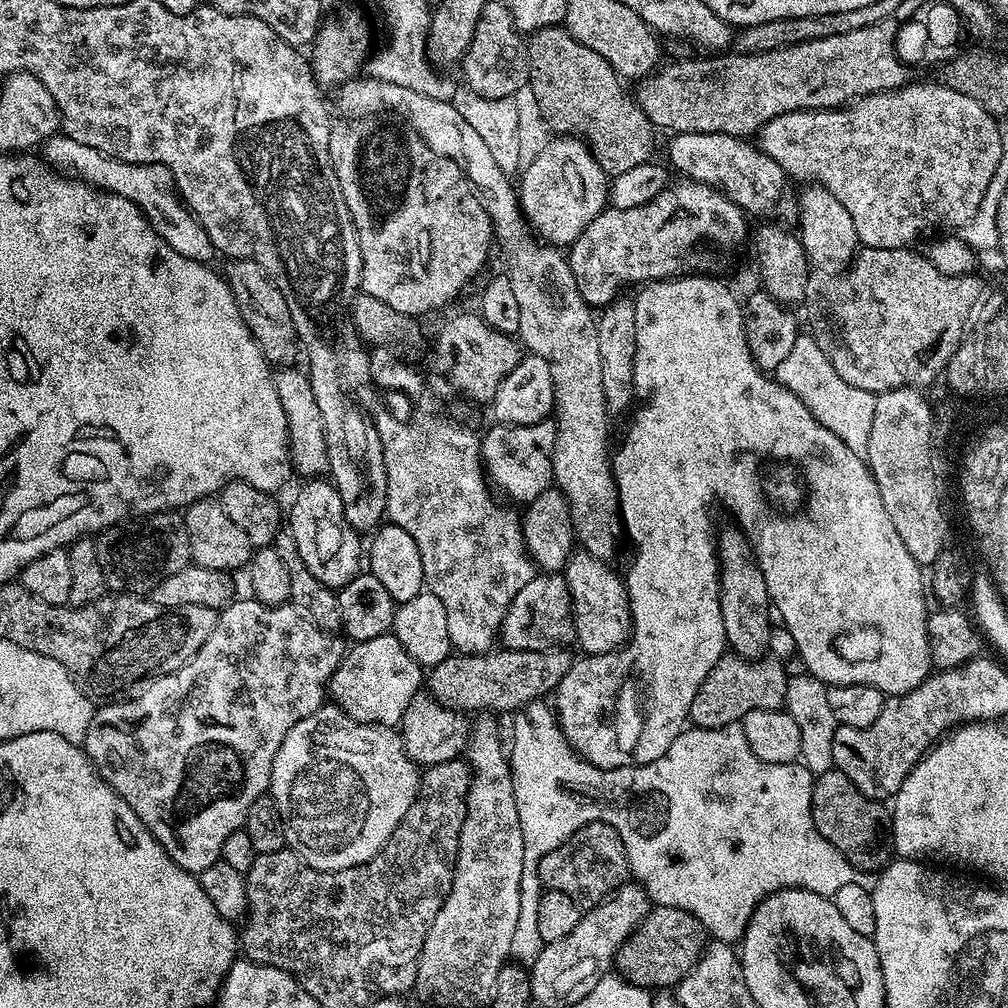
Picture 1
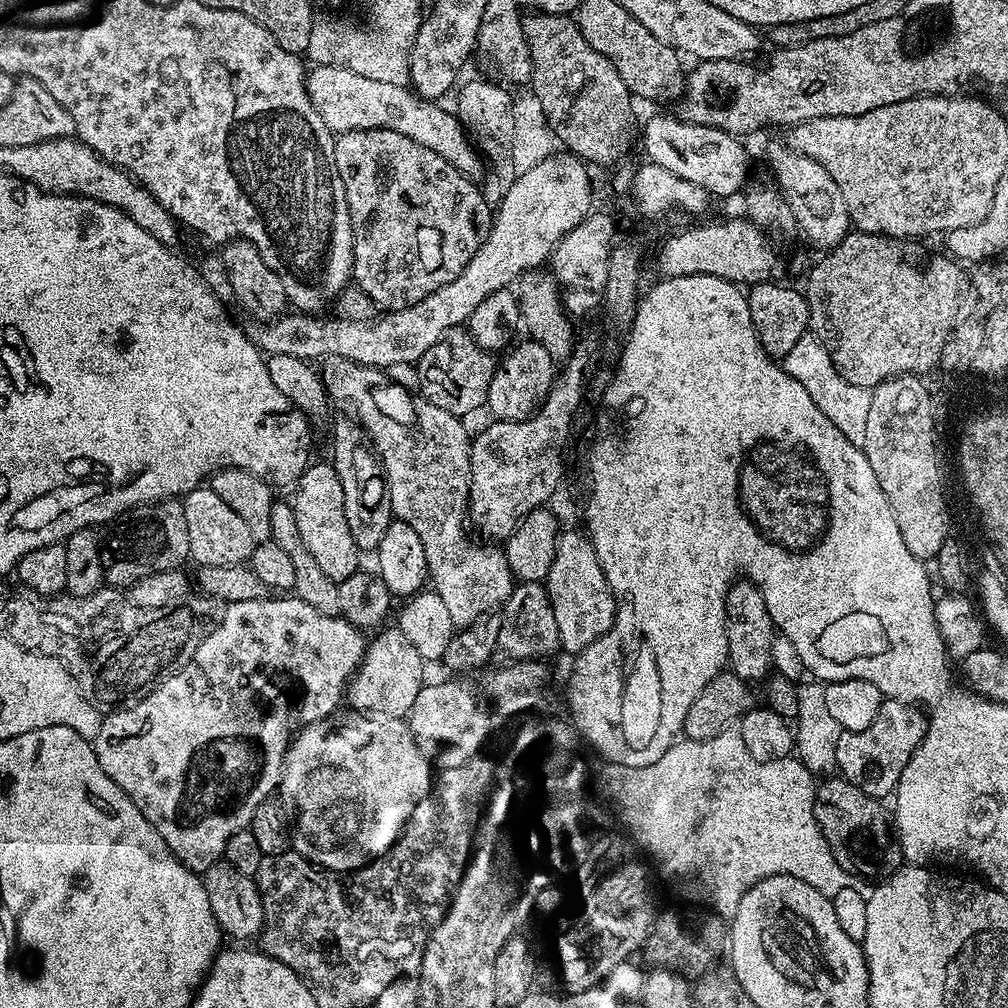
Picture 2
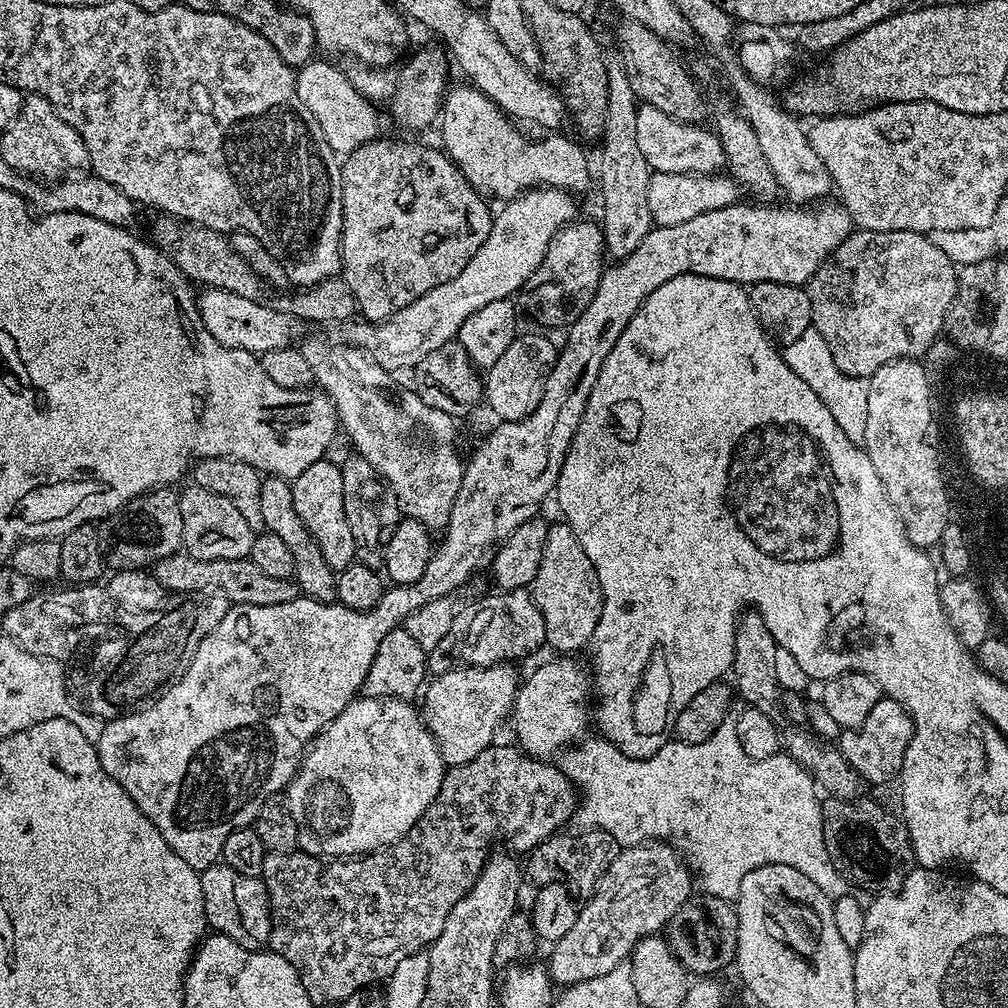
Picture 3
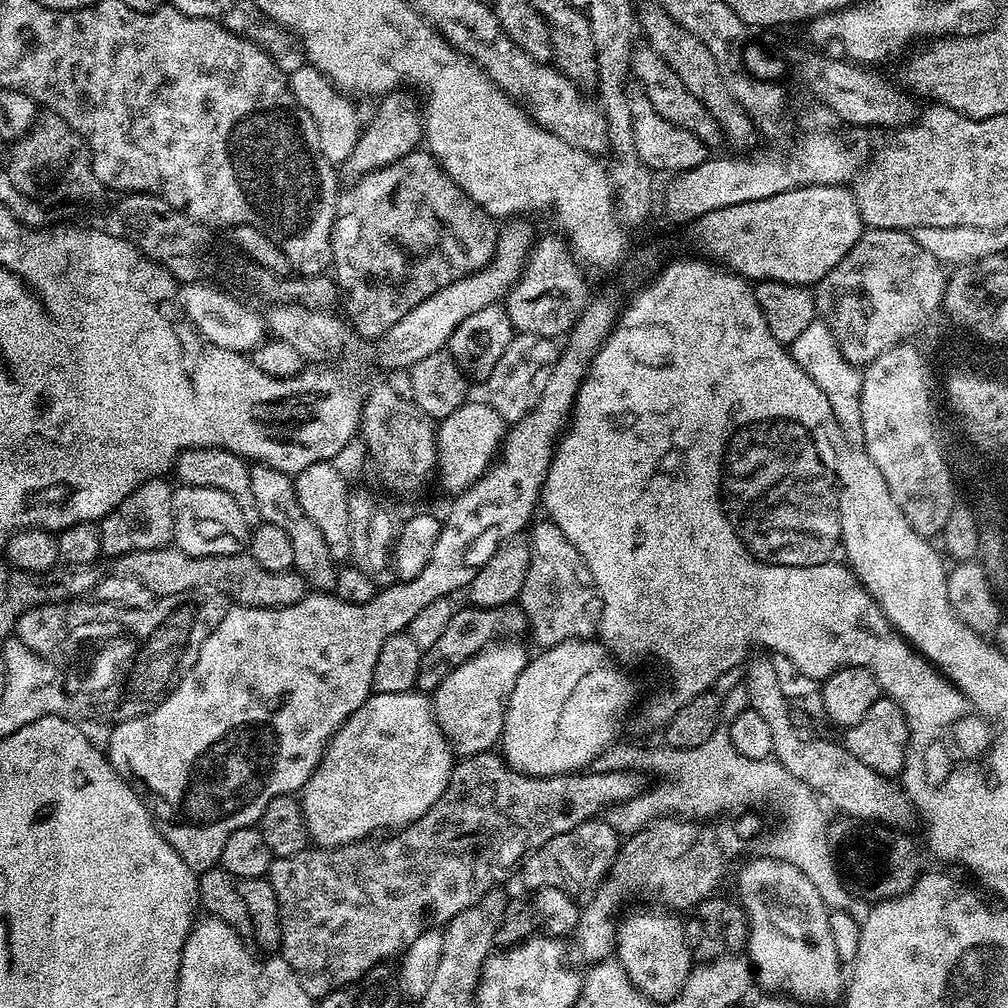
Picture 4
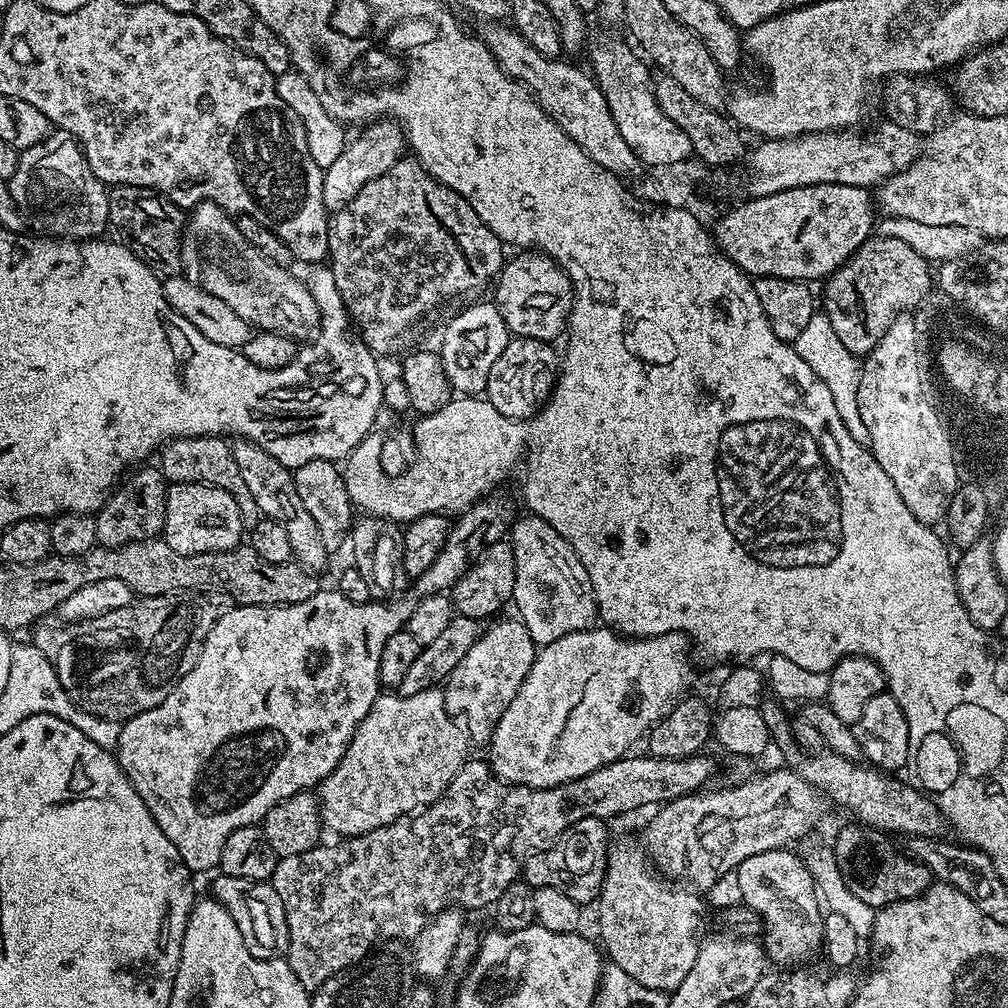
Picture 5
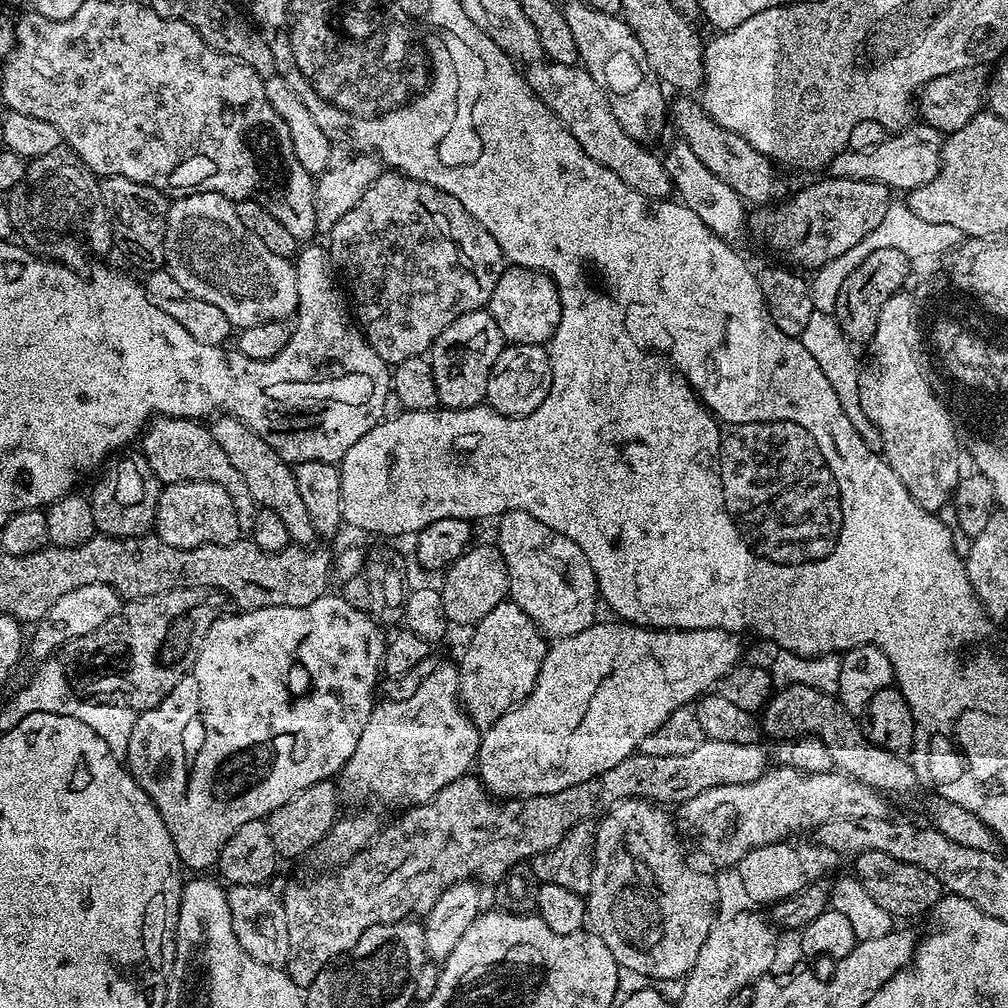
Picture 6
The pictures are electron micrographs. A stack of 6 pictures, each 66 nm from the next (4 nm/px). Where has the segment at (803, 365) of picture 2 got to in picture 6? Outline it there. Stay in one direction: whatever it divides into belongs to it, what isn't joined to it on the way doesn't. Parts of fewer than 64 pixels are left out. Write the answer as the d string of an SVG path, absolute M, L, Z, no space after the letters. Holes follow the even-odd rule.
M813 310L810 314L810 322L806 322L806 330L802 330L798 339L802 342L802 346L806 346L807 352L813 356L814 362L818 362L822 374L826 374L834 394L838 394L838 402L842 402L842 410L846 410L846 418L850 418L854 430L858 430L858 434L862 434L862 442L866 442L866 446L871 448L882 449L880 432L874 426L874 422L870 422L870 418L866 418L866 410L862 410L862 398L858 394L861 361L858 356L856 360L855 354L852 353L853 345L844 335L844 331L840 329L840 323L836 320L835 315L830 312Z

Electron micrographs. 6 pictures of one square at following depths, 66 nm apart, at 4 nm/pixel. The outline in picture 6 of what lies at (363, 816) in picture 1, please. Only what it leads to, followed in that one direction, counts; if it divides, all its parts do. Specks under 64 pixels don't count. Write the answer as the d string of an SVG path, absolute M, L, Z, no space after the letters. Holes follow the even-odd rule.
M437 663L435 670L424 679L422 686L418 686L418 690L414 690L414 694L410 694L410 698L406 698L406 702L394 702L393 700L384 700L377 703L373 707L370 718L366 722L366 726L362 730L362 738L358 738L358 746L354 746L354 754L350 754L350 758L346 762L346 766L338 774L338 788L342 793L343 799L348 800L368 800L371 796L376 796L376 800L380 804L389 804L395 810L404 807L415 807L417 804L425 804L437 796L452 781L456 781L458 777L467 775L473 766L477 763L480 755L480 738L482 732L477 728L476 723L468 717L468 713L464 711L460 703L460 670L455 663L443 664Z

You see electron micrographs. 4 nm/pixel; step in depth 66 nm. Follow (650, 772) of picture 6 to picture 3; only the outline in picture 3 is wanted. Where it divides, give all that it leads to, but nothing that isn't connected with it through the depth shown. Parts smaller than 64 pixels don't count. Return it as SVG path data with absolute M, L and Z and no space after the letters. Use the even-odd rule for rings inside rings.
M493 742L486 750L482 750L482 754L478 754L478 758L470 758L470 762L449 767L444 773L441 791L434 798L432 804L414 822L413 828L408 831L408 835L391 846L381 847L379 850L369 852L359 858L332 858L327 860L319 856L310 856L308 853L299 850L295 852L270 852L265 855L262 879L268 891L270 910L272 911L271 951L277 952L282 958L286 958L286 962L290 962L290 966L294 966L294 970L298 970L298 974L302 978L302 986L306 986L310 998L318 1006L324 1006L324 1004L335 1006L338 1002L350 998L350 994L363 992L369 986L376 986L379 980L380 983L387 981L394 970L394 966L398 966L398 962L402 962L402 958L427 949L429 945L433 944L442 932L446 918L454 910L455 904L471 889L473 881L478 879L480 871L489 858L490 849L493 847L491 844L495 842L500 828L504 828L505 834L512 839L514 847L531 850L537 848L544 840L557 835L563 829L560 827L567 820L569 823L575 817L578 807L578 792L565 772L560 771L555 763L533 758L511 743L509 743L510 745L500 743Z

